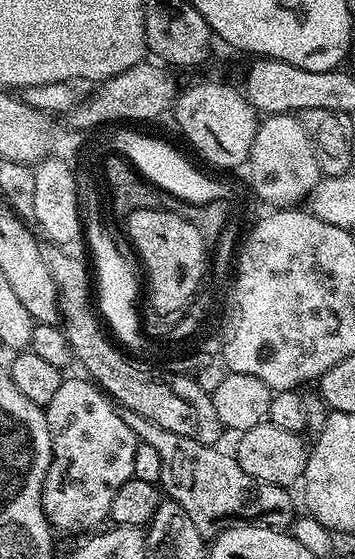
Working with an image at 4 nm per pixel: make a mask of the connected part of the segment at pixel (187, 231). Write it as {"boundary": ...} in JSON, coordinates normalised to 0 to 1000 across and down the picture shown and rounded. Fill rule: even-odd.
{"boundary":[[[377,376],[377,383],[355,390],[361,422],[406,470],[411,506],[428,515],[439,551],[496,551],[496,544],[518,544],[541,515],[552,515],[563,490],[589,478],[577,429],[561,406],[524,388],[468,376]]]}

